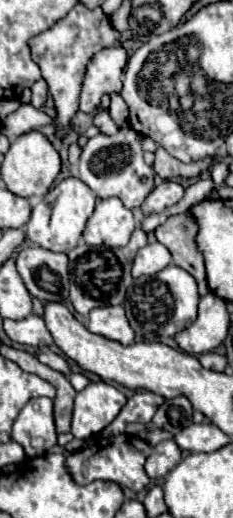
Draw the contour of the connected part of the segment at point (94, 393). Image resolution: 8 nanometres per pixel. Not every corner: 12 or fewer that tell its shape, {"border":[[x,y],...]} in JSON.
{"border":[[103,381],[75,397],[73,437],[89,439],[117,417],[125,395]]}

